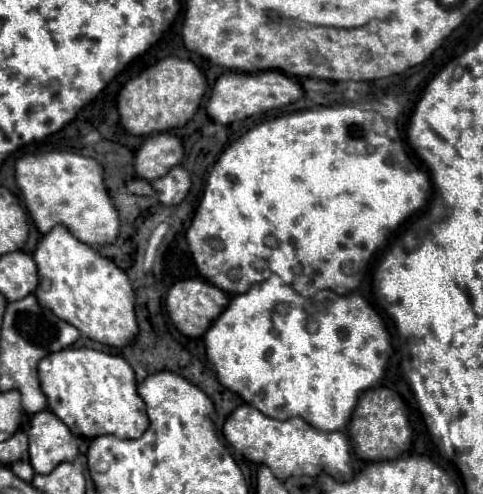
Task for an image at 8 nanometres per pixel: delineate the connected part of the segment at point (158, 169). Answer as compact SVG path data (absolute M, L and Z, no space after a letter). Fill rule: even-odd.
M159 132L145 138L135 156L135 170L139 178L157 180L165 176L183 158L183 144L171 132Z

